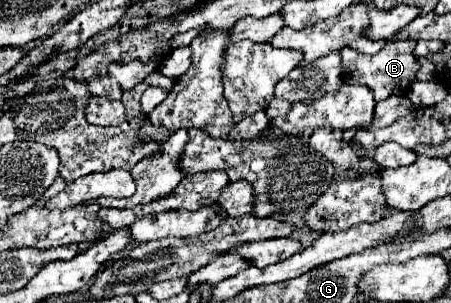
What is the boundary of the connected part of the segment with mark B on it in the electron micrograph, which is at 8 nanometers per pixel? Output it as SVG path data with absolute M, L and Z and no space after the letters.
M401 40L401 42L387 42L377 54L367 56L367 54L359 54L353 48L343 48L341 56L343 56L343 80L347 84L363 84L367 88L373 90L375 100L383 100L391 94L399 94L403 96L405 90L409 90L409 86L415 82L415 76L421 68L417 56L413 54L415 50L415 40Z

